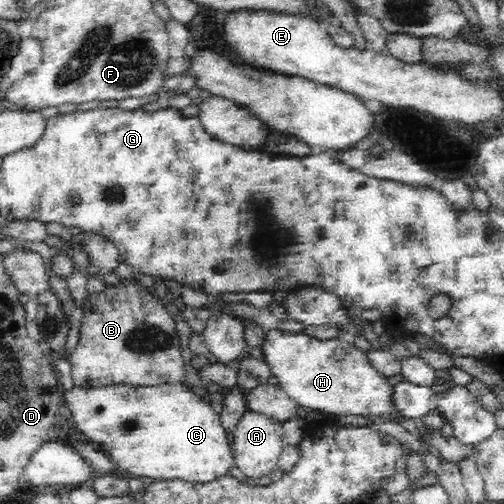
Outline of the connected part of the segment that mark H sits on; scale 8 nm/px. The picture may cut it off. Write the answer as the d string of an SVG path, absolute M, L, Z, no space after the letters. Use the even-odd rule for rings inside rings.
M278 328L266 332L266 345L262 348L263 358L270 371L272 377L276 377L280 388L296 401L300 407L312 409L325 415L338 414L338 416L366 416L366 418L376 418L378 422L385 420L386 422L402 422L400 411L394 407L394 389L388 382L388 377L372 363L366 352L357 348L351 339L334 337L326 340L316 340L311 336L299 333L283 332Z

